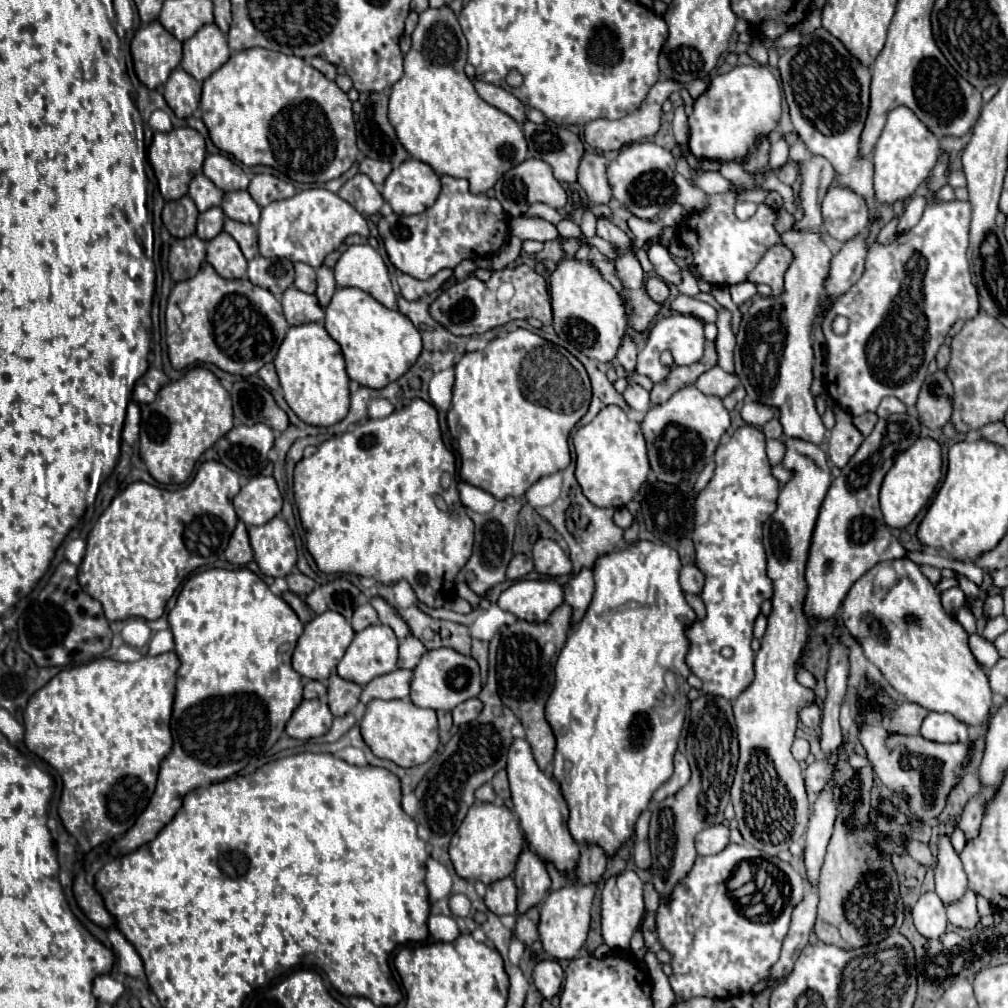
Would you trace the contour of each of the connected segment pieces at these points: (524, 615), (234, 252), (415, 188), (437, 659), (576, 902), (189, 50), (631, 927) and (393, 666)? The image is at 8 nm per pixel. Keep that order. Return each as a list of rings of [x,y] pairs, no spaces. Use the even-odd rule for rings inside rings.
[[[517,580],[499,596],[499,608],[513,612],[519,620],[545,622],[545,618],[563,602],[563,588],[555,580]]]
[[[221,232],[207,242],[207,262],[223,278],[243,278],[247,272],[247,260],[231,234]]]
[[[415,158],[393,168],[383,184],[383,198],[397,214],[419,214],[437,200],[439,192],[439,176],[429,164]]]
[[[435,648],[423,654],[411,682],[411,702],[419,708],[453,710],[457,704],[475,698],[481,692],[479,664],[473,656],[459,654],[453,648]]]
[[[581,884],[581,886],[565,886],[561,890],[549,892],[543,908],[541,908],[541,924],[539,924],[539,934],[541,934],[541,944],[543,950],[555,958],[555,960],[573,960],[581,946],[587,940],[589,932],[589,910],[591,910],[591,900],[595,896],[597,884]]]
[[[205,24],[193,38],[183,42],[181,68],[203,82],[213,70],[219,70],[229,60],[225,34],[215,24]]]
[[[631,868],[623,870],[621,874],[615,876],[615,886],[619,890],[619,898],[617,898],[617,890],[603,890],[603,898],[601,898],[601,936],[603,942],[613,948],[619,950],[623,954],[629,954],[629,942],[631,936],[635,934],[635,930],[639,928],[641,920],[643,920],[643,912],[645,912],[645,904],[643,904],[643,880],[639,878],[639,874]]]
[[[373,624],[357,632],[337,666],[341,678],[359,686],[393,670],[397,670],[397,636],[385,624]]]

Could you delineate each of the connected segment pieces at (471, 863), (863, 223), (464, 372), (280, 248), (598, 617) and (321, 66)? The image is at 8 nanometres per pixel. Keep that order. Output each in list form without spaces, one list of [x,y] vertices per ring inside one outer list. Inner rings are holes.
[[[475,802],[459,830],[453,834],[449,844],[449,856],[455,866],[455,872],[465,880],[481,880],[491,884],[495,880],[507,878],[517,864],[519,854],[523,852],[525,840],[519,826],[519,820],[507,806],[495,806],[489,802]]]
[[[849,188],[829,190],[821,210],[825,230],[841,242],[857,236],[869,224],[869,208],[865,206],[865,200]]]
[[[515,330],[515,332],[509,332],[507,336],[503,338],[495,338],[491,340],[485,350],[477,350],[477,352],[467,352],[457,364],[455,364],[455,386],[453,386],[451,408],[447,414],[447,425],[451,439],[456,439],[457,452],[461,456],[461,480],[471,484],[471,486],[477,486],[477,488],[483,488],[485,492],[493,494],[495,498],[499,500],[505,500],[507,496],[513,496],[513,498],[521,498],[529,486],[533,482],[537,482],[537,478],[543,478],[547,474],[553,474],[553,472],[559,472],[559,470],[565,470],[569,464],[571,464],[571,454],[569,454],[569,432],[575,428],[575,424],[585,416],[587,408],[589,408],[589,402],[591,402],[591,382],[589,382],[589,376],[583,368],[583,364],[569,352],[565,350],[563,346],[557,346],[557,344],[551,344],[549,340],[537,336],[535,332],[529,332],[529,330]]]
[[[303,190],[291,198],[275,200],[261,210],[259,224],[259,254],[265,258],[287,258],[291,262],[303,262],[313,268],[323,264],[323,258],[341,248],[349,234],[361,234],[369,238],[369,226],[365,218],[349,206],[343,198],[329,190]]]
[[[637,540],[633,544],[627,544],[623,550],[615,550],[615,552],[599,556],[593,564],[593,578],[595,578],[593,600],[591,600],[583,620],[579,622],[579,626],[569,634],[569,638],[557,658],[557,664],[555,664],[555,684],[553,684],[553,692],[551,692],[547,706],[545,706],[547,722],[553,728],[553,734],[557,740],[555,760],[553,760],[553,778],[559,782],[561,794],[569,806],[569,832],[573,834],[573,838],[577,838],[577,842],[585,842],[585,838],[597,838],[597,842],[601,842],[601,846],[605,846],[607,854],[613,854],[625,842],[631,840],[633,830],[635,830],[635,822],[637,822],[639,814],[649,806],[653,790],[657,790],[657,786],[667,782],[673,774],[673,754],[677,750],[677,742],[681,736],[685,710],[689,708],[687,692],[691,688],[687,684],[687,676],[691,674],[691,670],[685,662],[685,656],[689,652],[689,640],[687,640],[685,630],[695,622],[695,612],[687,604],[685,592],[679,584],[681,566],[683,564],[681,564],[675,548],[671,548],[663,542],[649,542],[649,540]]]
[[[313,58],[311,60],[311,64],[323,74],[323,76],[327,76],[329,80],[335,80],[335,76],[337,76],[337,72],[335,72],[335,66],[331,64],[331,62],[327,62],[327,60],[323,60],[323,58]]]

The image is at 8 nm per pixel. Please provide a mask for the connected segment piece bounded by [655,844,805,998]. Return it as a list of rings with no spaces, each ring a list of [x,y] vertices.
[[[729,844],[721,854],[699,856],[689,874],[675,884],[667,902],[659,904],[655,914],[657,938],[661,948],[671,954],[669,982],[677,998],[733,998],[751,992],[759,980],[767,978],[769,966],[777,962],[781,942],[789,930],[791,912],[803,900],[805,884],[787,864],[783,902],[775,908],[775,918],[755,918],[769,910],[737,910],[729,896],[727,880],[739,862],[759,858],[761,854],[753,846]]]

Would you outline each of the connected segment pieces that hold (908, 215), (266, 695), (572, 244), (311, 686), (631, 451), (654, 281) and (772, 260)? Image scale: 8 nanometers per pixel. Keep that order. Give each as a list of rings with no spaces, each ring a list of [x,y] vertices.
[[[913,196],[913,200],[905,206],[905,212],[903,216],[899,218],[899,232],[907,232],[911,230],[919,220],[921,220],[921,214],[925,210],[925,198],[919,198],[919,196]]]
[[[209,568],[193,574],[183,584],[177,604],[169,612],[169,626],[175,636],[175,652],[181,660],[171,718],[173,750],[161,764],[157,790],[149,806],[127,834],[109,846],[109,856],[125,856],[151,842],[159,830],[171,822],[187,792],[235,776],[251,758],[265,754],[279,740],[293,710],[303,700],[303,678],[291,668],[291,654],[303,634],[304,624],[291,606],[281,596],[275,596],[249,568]]]
[[[559,236],[559,244],[567,256],[575,256],[577,250],[581,248],[581,238],[561,238]]]
[[[307,680],[305,682],[305,698],[311,700],[311,698],[319,698],[319,700],[325,700],[325,694],[327,694],[327,688],[323,682],[317,682],[317,680]]]
[[[619,406],[603,408],[587,426],[581,426],[573,436],[573,446],[577,454],[577,482],[583,488],[583,494],[595,506],[625,506],[639,486],[647,480],[649,460],[645,436],[639,428],[639,422],[629,420],[627,412]]]
[[[657,276],[647,278],[645,288],[647,288],[649,298],[651,298],[651,300],[655,300],[655,302],[663,302],[663,300],[669,296],[669,286],[667,286],[661,278],[657,278]]]
[[[775,246],[749,274],[749,282],[771,286],[771,298],[779,298],[783,290],[783,274],[791,262],[793,262],[791,252],[785,246]]]

